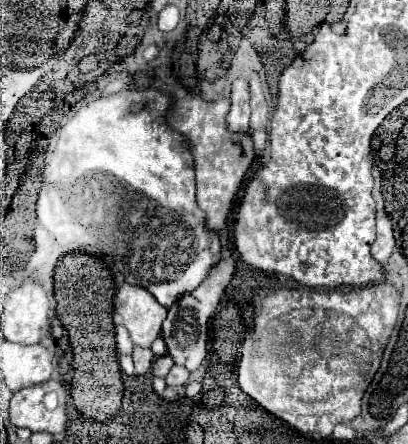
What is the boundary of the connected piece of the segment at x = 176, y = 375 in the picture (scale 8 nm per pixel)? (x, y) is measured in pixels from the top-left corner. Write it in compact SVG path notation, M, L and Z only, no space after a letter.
M173 365L173 369L165 377L167 385L185 385L187 379L189 379L189 371L183 369L183 367L177 367L177 365Z

